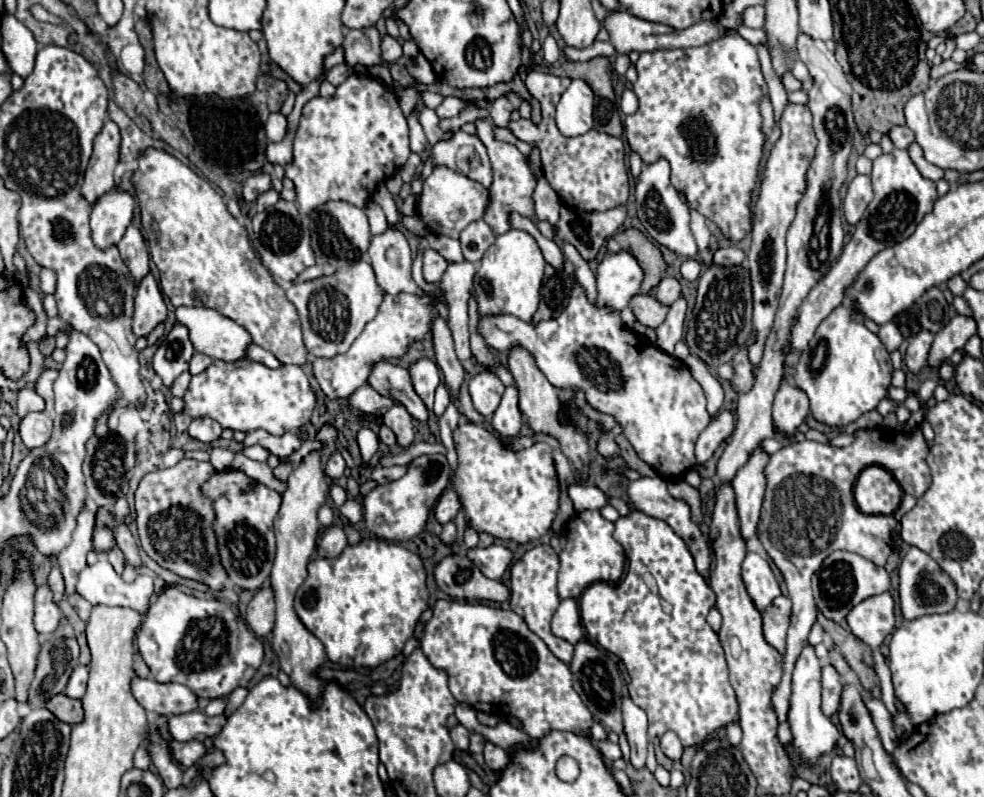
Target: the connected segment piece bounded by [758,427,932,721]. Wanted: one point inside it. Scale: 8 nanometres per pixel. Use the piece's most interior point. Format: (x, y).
(809, 511)

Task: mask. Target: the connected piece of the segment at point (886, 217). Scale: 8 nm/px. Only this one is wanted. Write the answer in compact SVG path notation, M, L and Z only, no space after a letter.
M894 149L892 153L884 153L874 161L872 187L874 187L874 199L870 201L864 217L856 225L856 231L850 237L850 241L846 243L840 259L828 271L828 275L816 287L810 289L808 297L802 301L802 305L798 309L798 317L796 317L796 321L792 325L792 333L790 333L790 351L786 353L786 363L784 363L784 379L788 379L788 381L792 381L794 365L800 359L800 353L808 347L808 341L814 337L818 325L822 323L822 319L826 319L832 313L832 309L842 305L844 289L848 285L852 285L854 277L862 271L862 267L878 251L908 239L914 233L916 225L922 221L922 217L932 211L932 205L938 199L934 181L924 179L920 175L920 171L912 163L906 149Z

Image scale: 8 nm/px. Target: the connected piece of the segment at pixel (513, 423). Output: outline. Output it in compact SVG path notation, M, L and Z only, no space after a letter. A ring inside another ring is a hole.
M506 387L498 409L492 415L492 429L502 437L514 437L522 429L522 413L518 409L518 389Z

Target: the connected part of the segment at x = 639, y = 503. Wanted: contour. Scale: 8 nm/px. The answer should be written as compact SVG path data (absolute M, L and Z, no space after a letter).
M640 477L636 481L630 481L628 487L626 487L626 493L628 493L628 499L632 501L632 505L636 505L636 509L656 517L656 519L662 519L666 521L674 533L688 545L692 557L694 557L694 563L696 563L696 571L708 581L710 577L710 563L712 563L712 547L708 543L708 537L700 531L700 527L692 521L692 513L688 509L688 503L686 501L680 501L676 497L672 497L666 489L666 481L662 477Z

